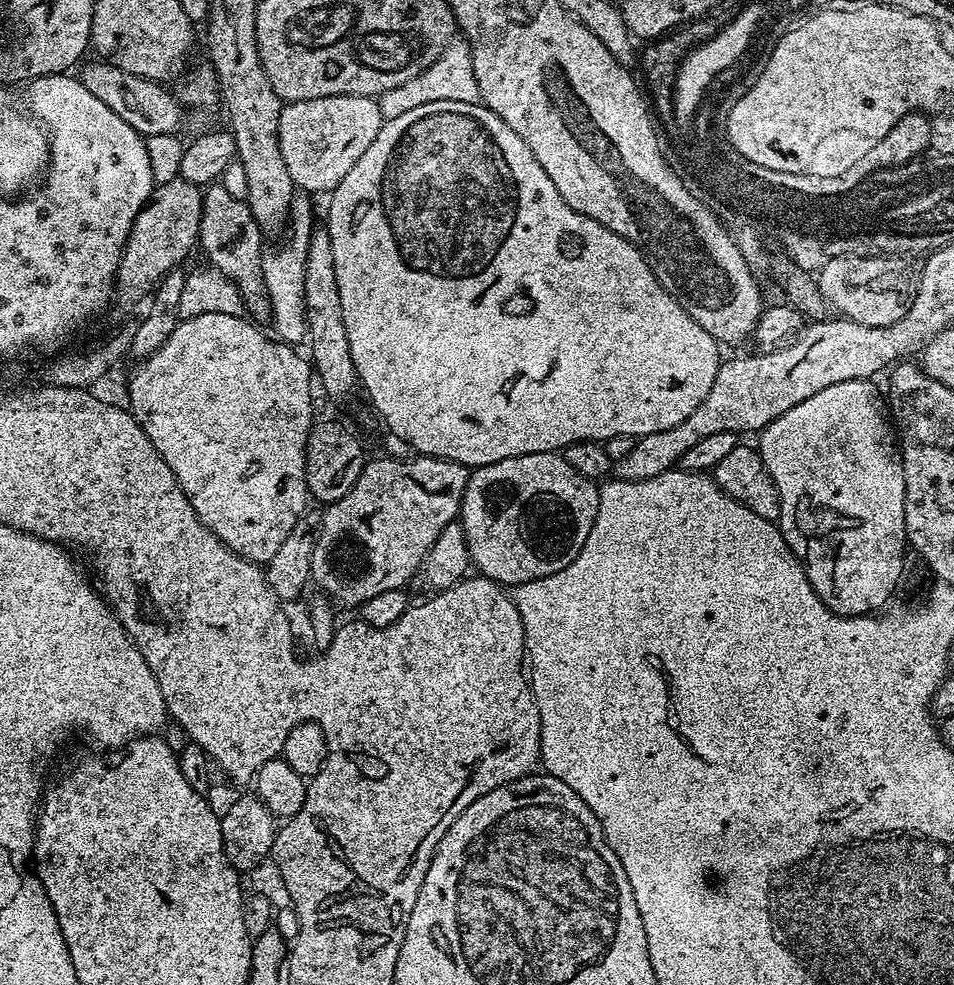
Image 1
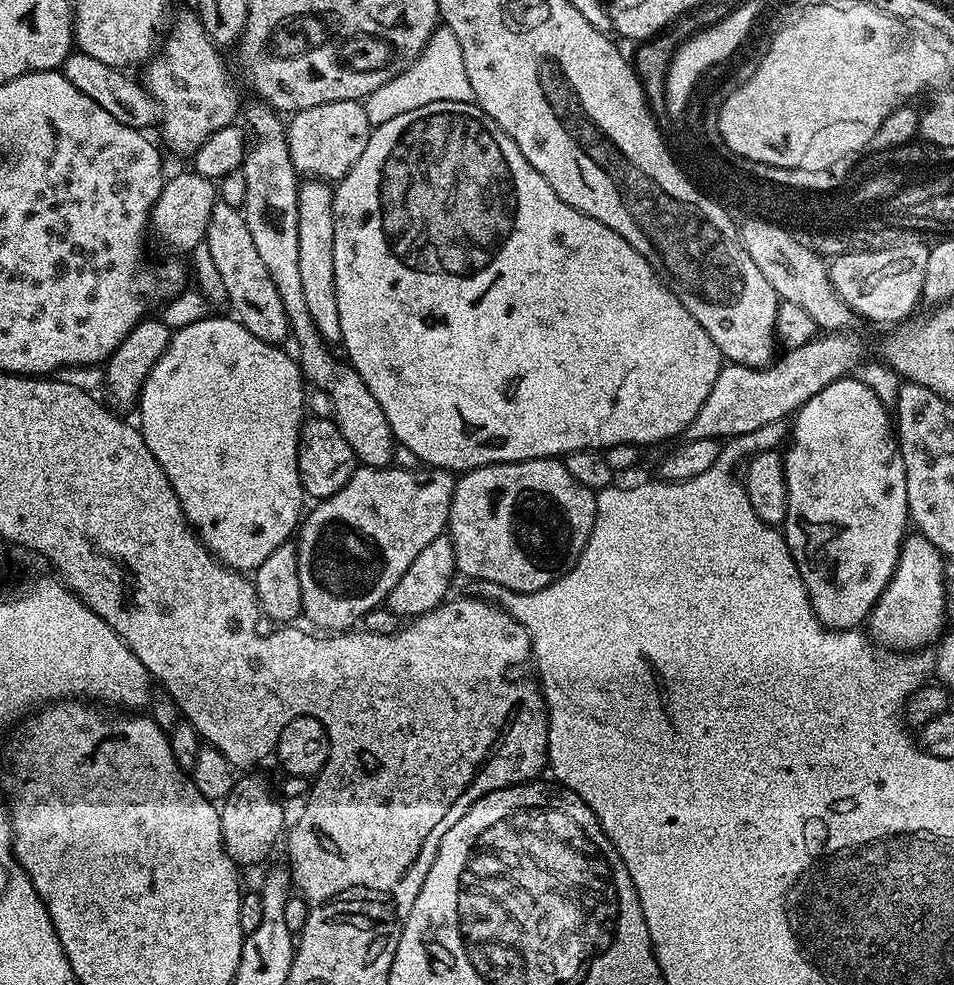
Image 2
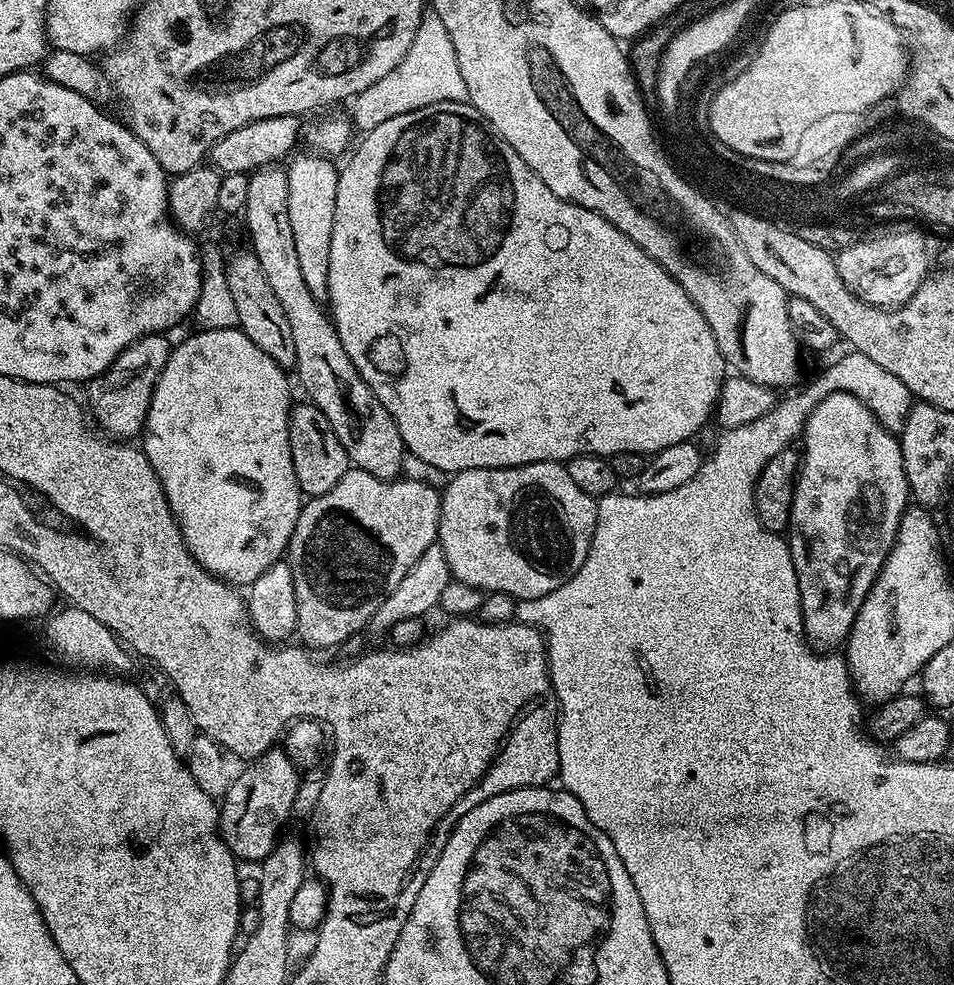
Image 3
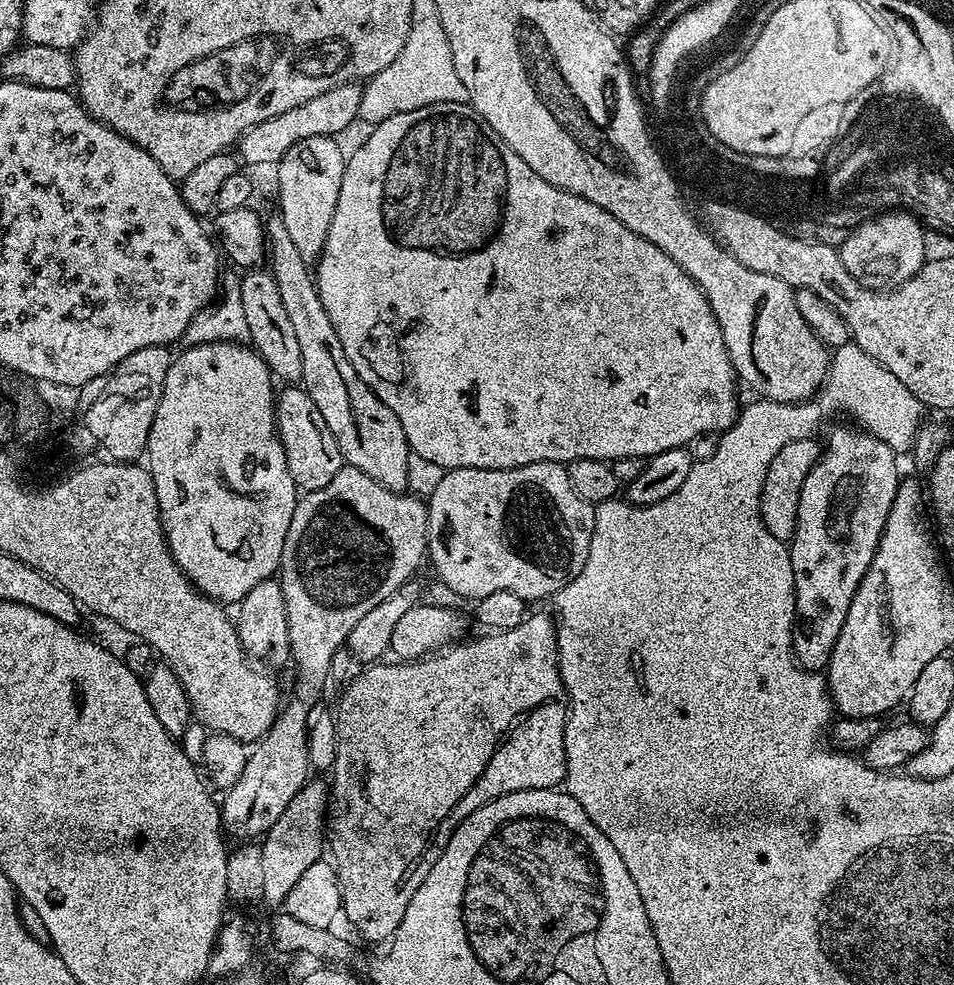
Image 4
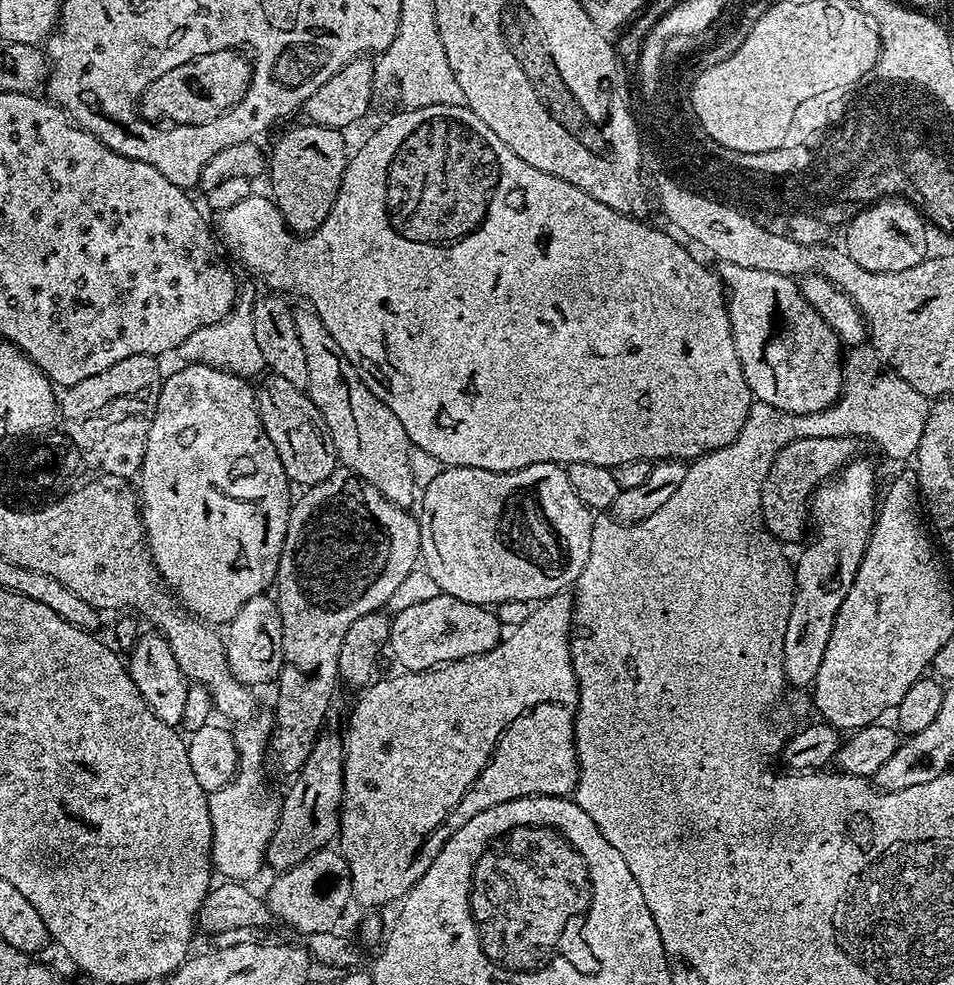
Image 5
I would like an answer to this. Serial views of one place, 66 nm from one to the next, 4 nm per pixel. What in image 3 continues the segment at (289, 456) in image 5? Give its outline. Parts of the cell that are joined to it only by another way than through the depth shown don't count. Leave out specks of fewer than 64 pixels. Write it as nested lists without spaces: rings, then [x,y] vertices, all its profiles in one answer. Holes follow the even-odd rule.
[[[311,402],[293,403],[292,412],[288,416],[290,430],[290,450],[294,458],[294,474],[298,478],[298,486],[305,497],[326,494],[346,474],[350,461],[342,442],[338,442],[338,434],[334,434],[334,426]]]

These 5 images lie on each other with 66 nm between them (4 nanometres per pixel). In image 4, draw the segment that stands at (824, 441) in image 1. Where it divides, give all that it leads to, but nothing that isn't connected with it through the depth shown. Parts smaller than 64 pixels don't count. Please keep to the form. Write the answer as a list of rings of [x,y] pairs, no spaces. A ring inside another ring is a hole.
[[[859,427],[836,428],[828,436],[828,448],[821,455],[819,462],[815,464],[806,474],[806,482],[800,491],[798,498],[798,514],[796,515],[796,529],[790,541],[788,553],[790,562],[794,566],[794,590],[796,591],[796,626],[792,630],[792,655],[796,658],[796,663],[804,669],[805,672],[820,672],[827,669],[828,659],[834,650],[834,642],[838,642],[838,634],[842,634],[842,622],[846,622],[846,612],[850,610],[850,602],[854,602],[854,594],[866,574],[870,570],[870,562],[878,550],[878,542],[882,538],[882,530],[886,526],[886,518],[890,514],[890,506],[894,502],[894,494],[898,490],[902,479],[902,473],[896,469],[897,453],[890,450],[886,442],[874,438],[861,430]]]

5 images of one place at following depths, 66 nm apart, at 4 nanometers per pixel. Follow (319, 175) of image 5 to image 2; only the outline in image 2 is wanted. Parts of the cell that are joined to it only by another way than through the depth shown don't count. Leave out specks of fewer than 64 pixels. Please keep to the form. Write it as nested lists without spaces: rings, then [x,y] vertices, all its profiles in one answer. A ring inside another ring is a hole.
[[[308,178],[298,194],[298,274],[306,294],[306,310],[314,318],[318,334],[329,342],[339,342],[342,326],[338,319],[338,294],[334,290],[334,206],[333,189],[323,180]]]

